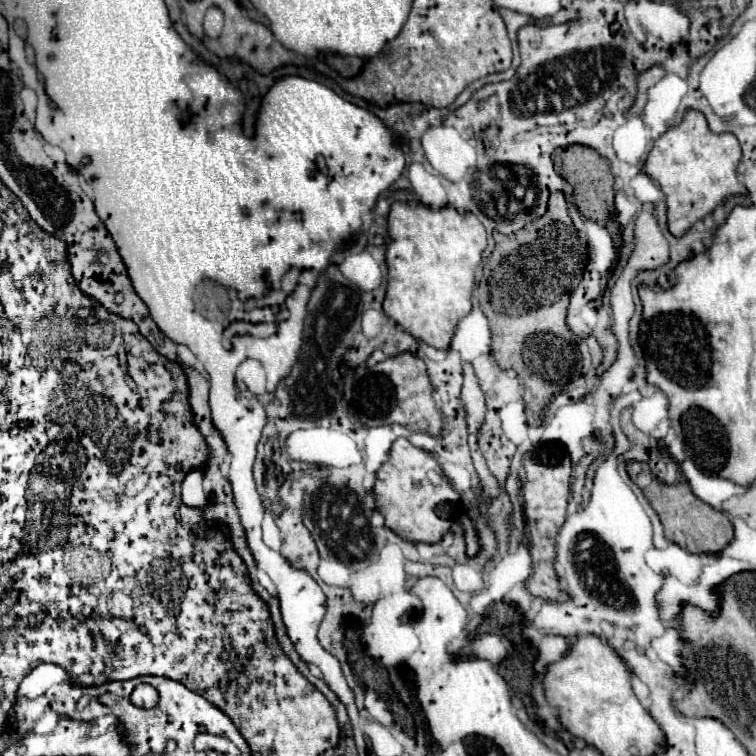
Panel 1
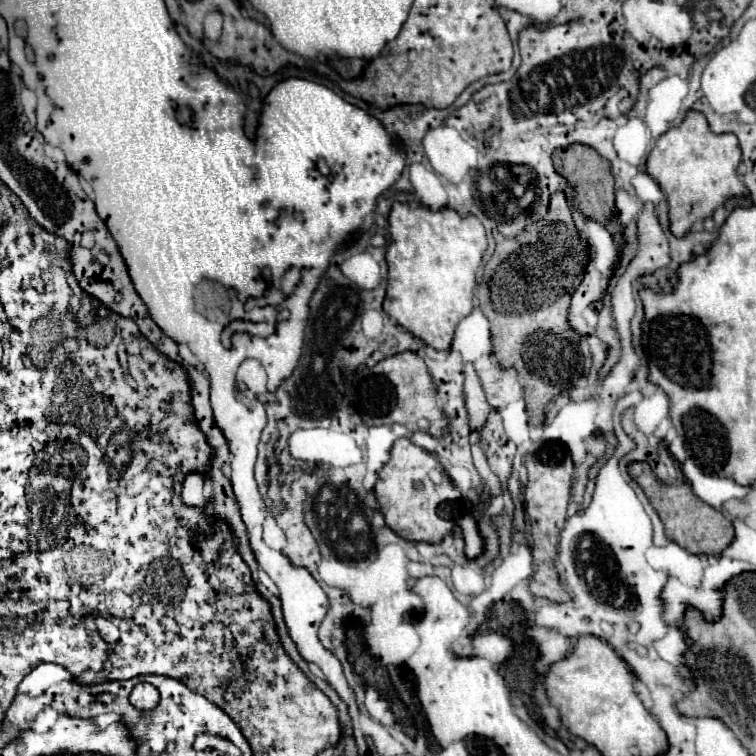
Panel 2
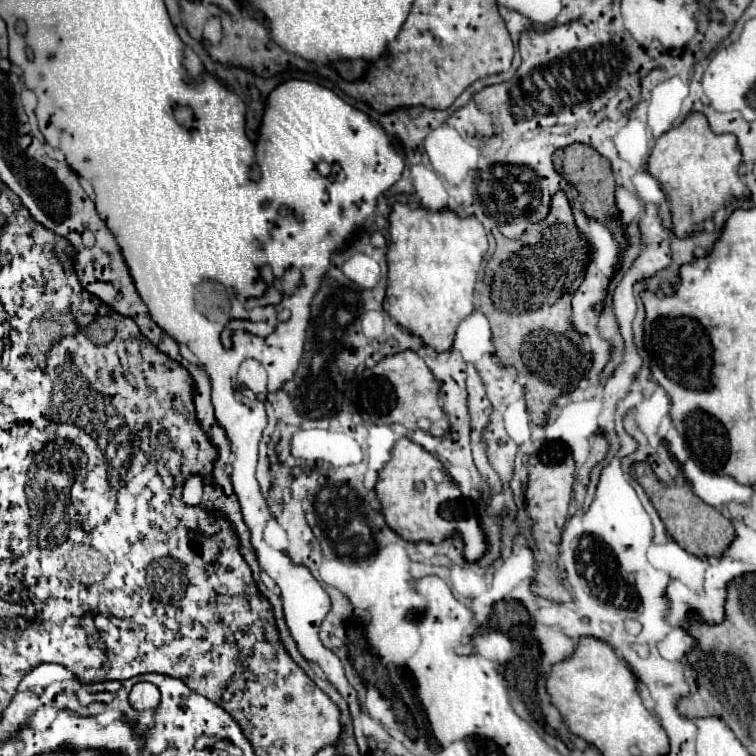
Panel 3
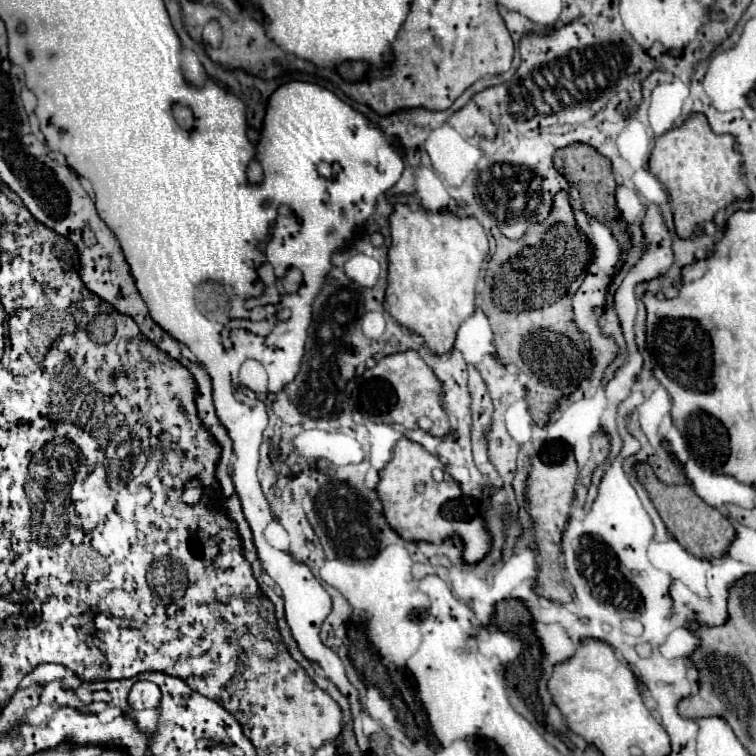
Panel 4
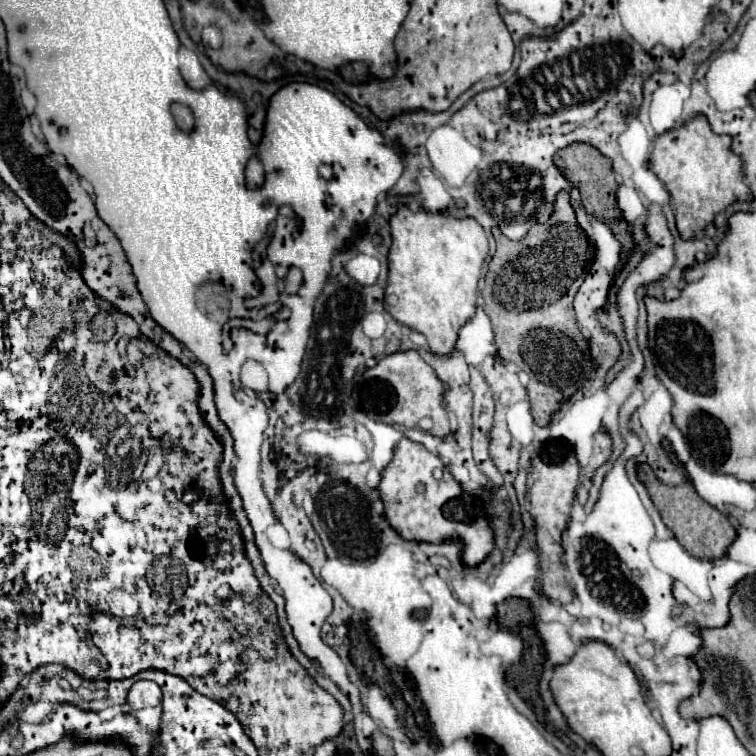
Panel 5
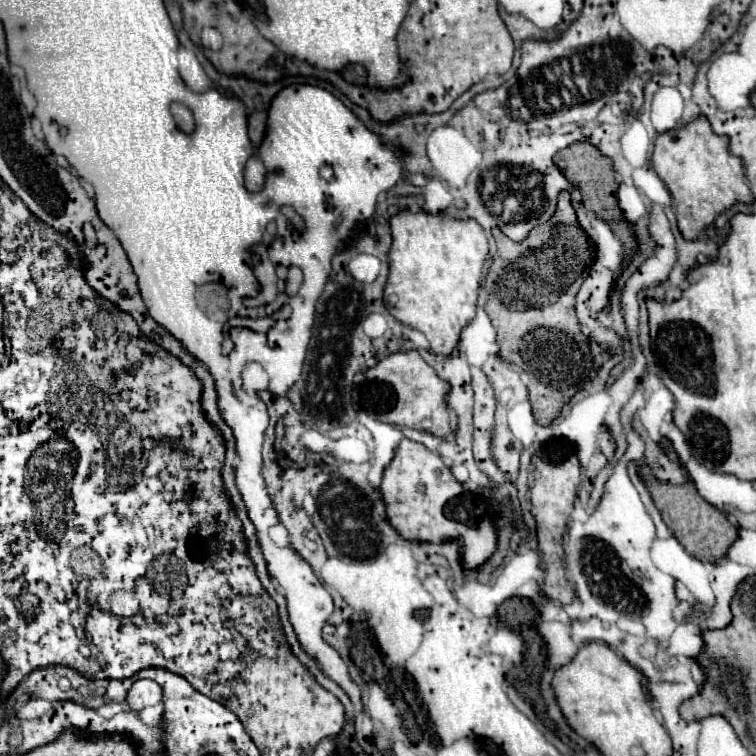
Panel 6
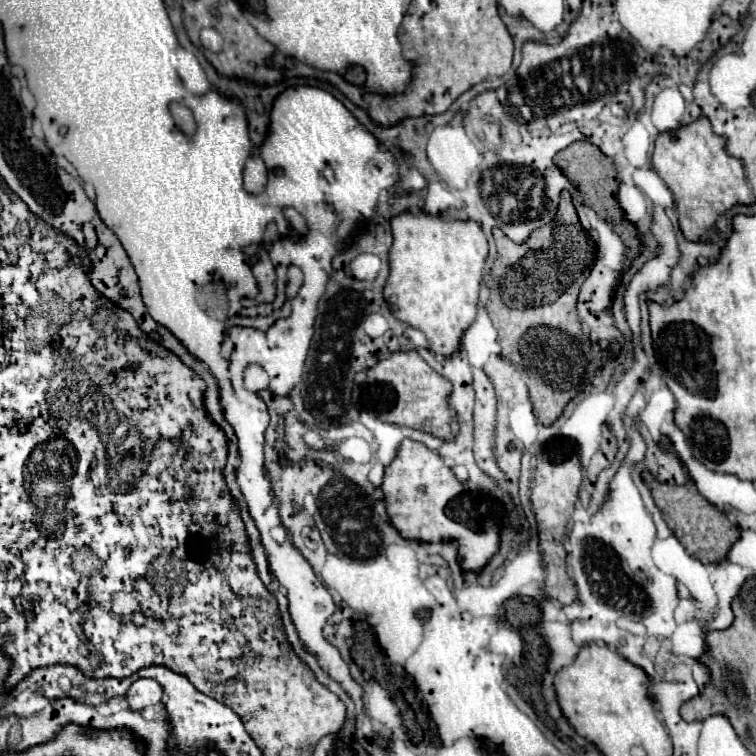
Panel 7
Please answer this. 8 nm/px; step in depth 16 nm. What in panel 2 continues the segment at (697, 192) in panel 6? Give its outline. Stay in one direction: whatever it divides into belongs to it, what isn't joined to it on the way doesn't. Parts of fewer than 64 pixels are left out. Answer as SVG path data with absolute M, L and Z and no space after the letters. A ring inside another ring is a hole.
M690 110L680 126L664 132L648 160L646 172L660 184L668 200L668 218L670 232L674 236L684 236L694 222L710 216L718 206L722 206L730 196L746 196L746 186L738 180L738 162L740 148L734 134L714 134L708 128L704 114Z

